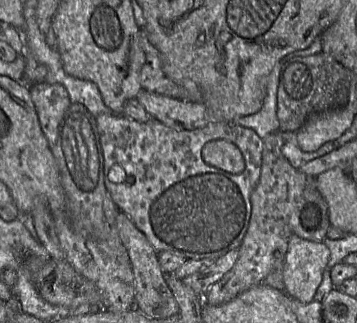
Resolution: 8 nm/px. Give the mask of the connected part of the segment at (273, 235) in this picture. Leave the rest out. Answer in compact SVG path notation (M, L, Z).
M279 131L270 133L263 139L262 167L257 185L251 193L251 217L244 239L238 248L239 257L234 266L202 296L204 304L220 305L226 303L245 290L263 283L266 276L277 267L284 268L284 258L291 234L310 241L322 242L331 227L328 205L316 184L315 177L294 168L282 154L285 135Z

